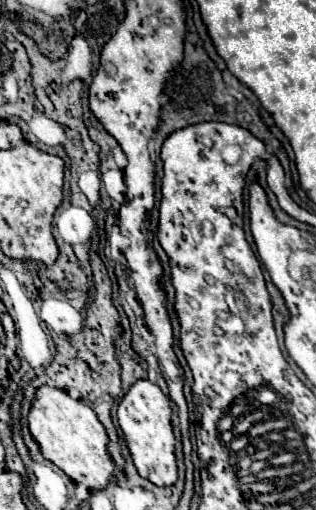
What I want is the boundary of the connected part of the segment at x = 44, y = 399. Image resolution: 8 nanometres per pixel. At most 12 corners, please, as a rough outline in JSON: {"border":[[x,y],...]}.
{"border":[[50,386],[28,416],[44,458],[76,484],[114,474],[96,412]]}

